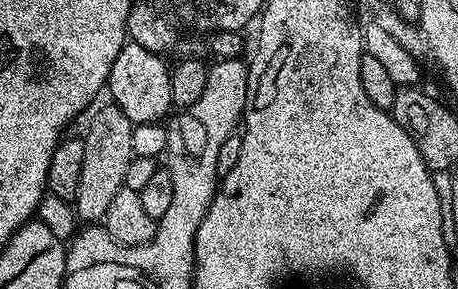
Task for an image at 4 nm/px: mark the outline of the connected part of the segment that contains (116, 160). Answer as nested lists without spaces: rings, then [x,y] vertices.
[[[112,104],[99,106],[88,115],[90,127],[83,133],[85,139],[83,173],[79,175],[75,209],[85,224],[97,224],[104,219],[115,192],[119,192],[125,184],[127,168],[135,156],[131,148],[131,136],[135,124],[127,120],[127,116],[123,116],[123,112],[117,106]]]

